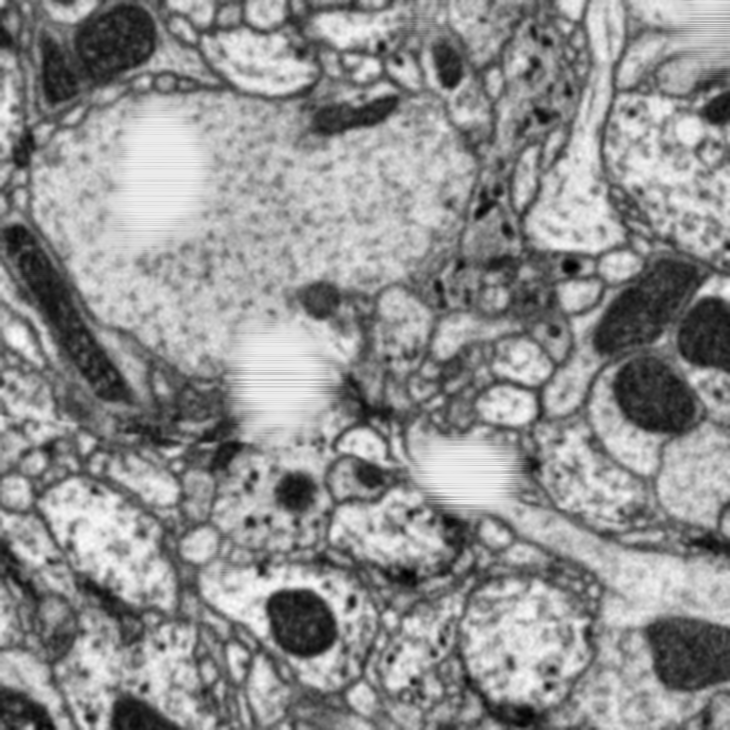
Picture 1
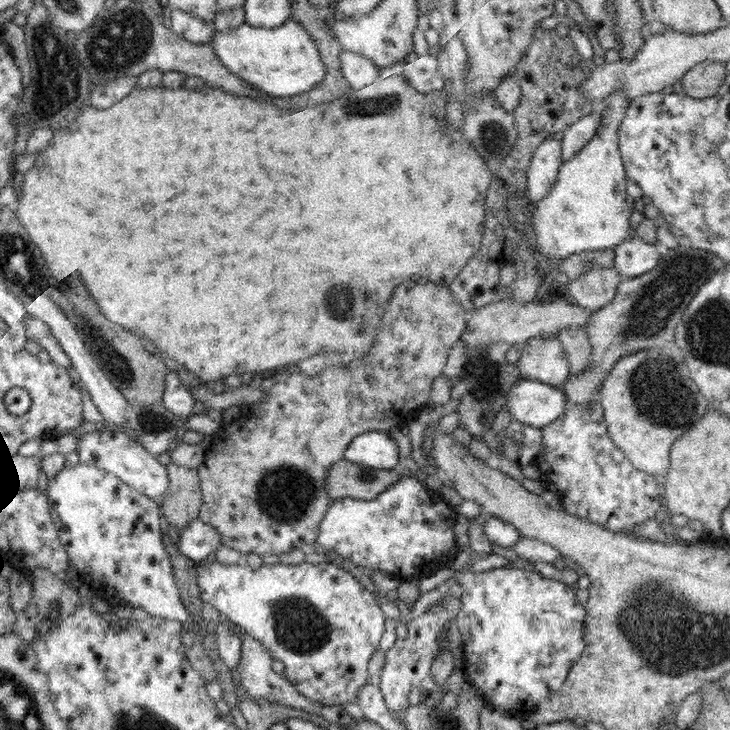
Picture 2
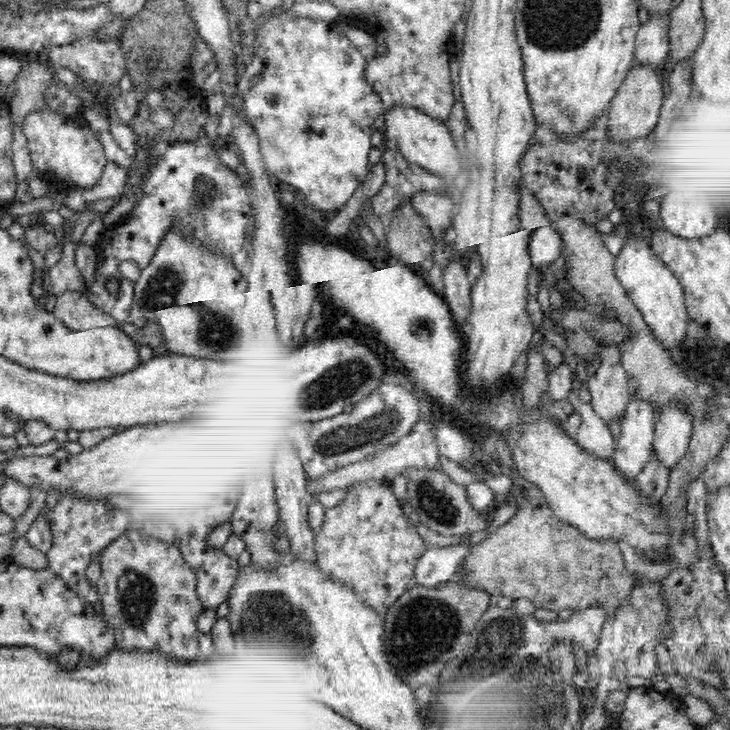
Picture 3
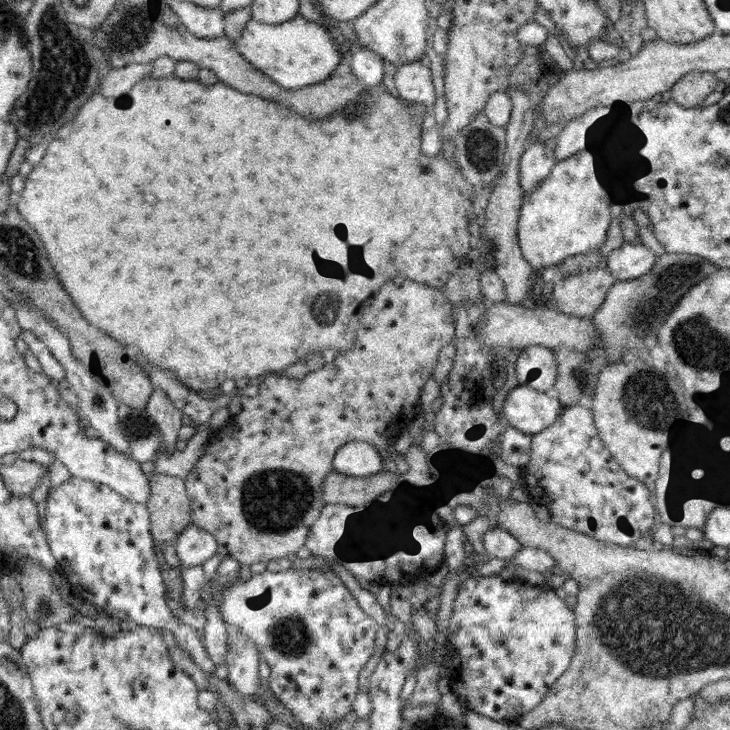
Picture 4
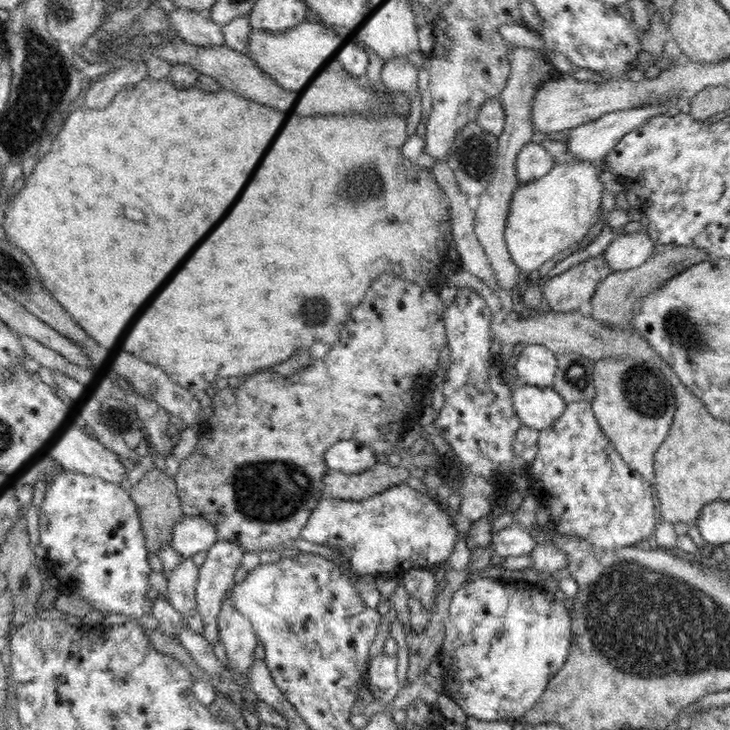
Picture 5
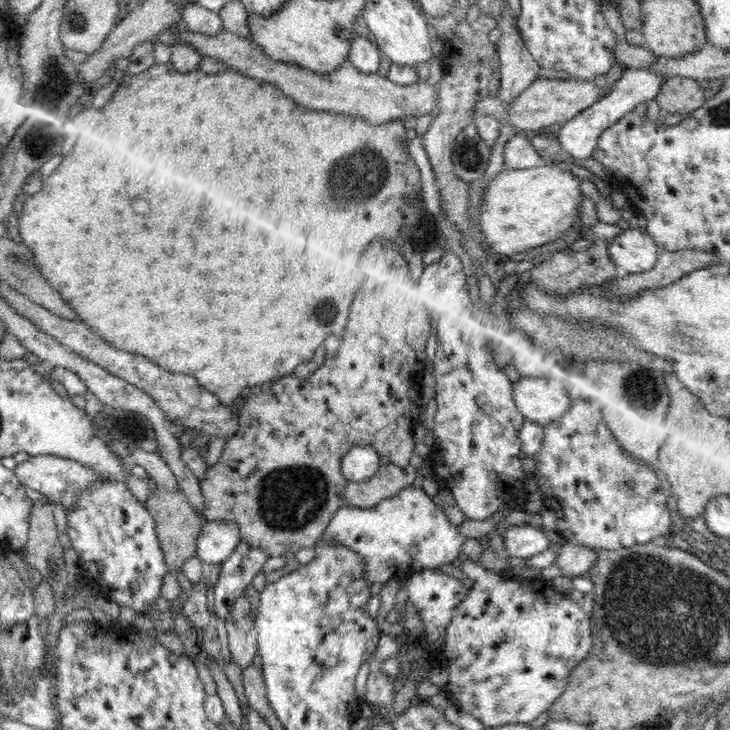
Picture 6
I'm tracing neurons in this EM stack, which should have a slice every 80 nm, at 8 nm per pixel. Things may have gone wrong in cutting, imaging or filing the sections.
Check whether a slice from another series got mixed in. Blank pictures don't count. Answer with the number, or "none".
3

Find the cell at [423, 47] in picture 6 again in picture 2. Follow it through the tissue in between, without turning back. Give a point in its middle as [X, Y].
[385, 36]

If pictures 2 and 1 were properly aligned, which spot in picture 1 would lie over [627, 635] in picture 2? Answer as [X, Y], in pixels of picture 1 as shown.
[637, 647]

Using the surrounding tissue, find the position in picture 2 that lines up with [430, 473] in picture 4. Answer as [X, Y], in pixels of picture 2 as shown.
[439, 466]

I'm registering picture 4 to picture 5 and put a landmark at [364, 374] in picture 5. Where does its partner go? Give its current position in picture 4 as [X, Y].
[365, 373]

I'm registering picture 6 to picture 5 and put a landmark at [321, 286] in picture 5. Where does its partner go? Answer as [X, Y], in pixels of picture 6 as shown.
[334, 283]

